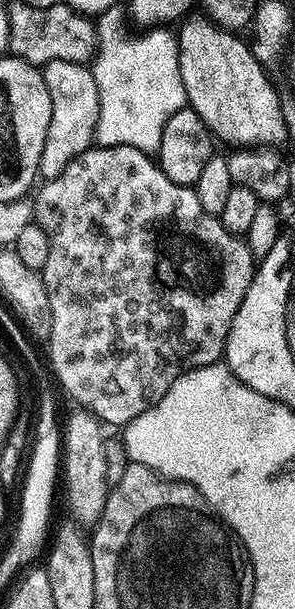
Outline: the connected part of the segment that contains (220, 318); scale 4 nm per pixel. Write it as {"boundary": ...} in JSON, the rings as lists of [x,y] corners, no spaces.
{"boundary":[[[92,145],[90,150],[81,152],[81,156],[74,158],[56,178],[46,179],[42,185],[33,194],[33,220],[42,228],[45,236],[49,236],[49,260],[45,260],[45,268],[41,273],[45,292],[49,292],[49,308],[53,312],[53,328],[51,335],[45,340],[47,354],[51,357],[50,371],[54,381],[59,386],[63,385],[64,392],[75,401],[76,407],[94,414],[100,423],[108,427],[126,427],[127,423],[141,416],[141,412],[157,404],[161,396],[169,392],[173,380],[177,380],[184,370],[213,366],[224,357],[233,316],[237,316],[241,300],[245,300],[245,292],[249,292],[257,260],[240,235],[230,234],[216,215],[205,213],[201,208],[201,200],[197,200],[192,187],[173,184],[173,180],[169,180],[169,176],[165,176],[165,172],[159,167],[158,161],[137,148]]]}

